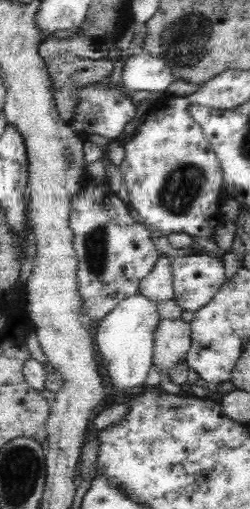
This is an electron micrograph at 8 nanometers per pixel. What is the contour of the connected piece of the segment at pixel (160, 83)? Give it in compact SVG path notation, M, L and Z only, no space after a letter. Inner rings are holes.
M143 50L130 55L123 64L122 83L128 91L163 92L167 94L169 85L175 80L171 69L162 59Z

